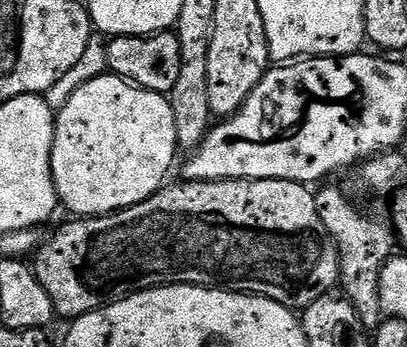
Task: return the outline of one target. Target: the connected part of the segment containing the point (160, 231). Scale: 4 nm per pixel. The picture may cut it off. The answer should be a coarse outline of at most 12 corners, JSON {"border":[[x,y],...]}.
{"border":[[182,180],[69,219],[58,318],[160,285],[303,311],[341,276],[308,184]]}

